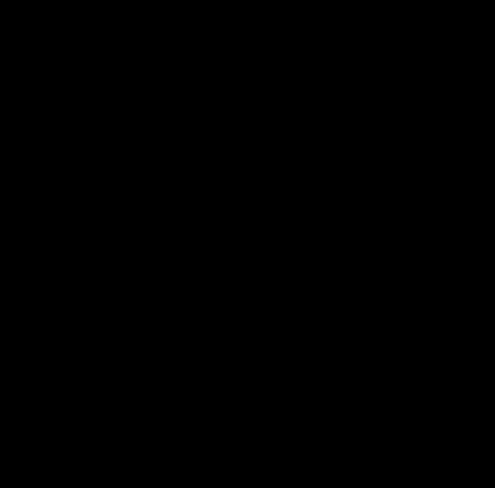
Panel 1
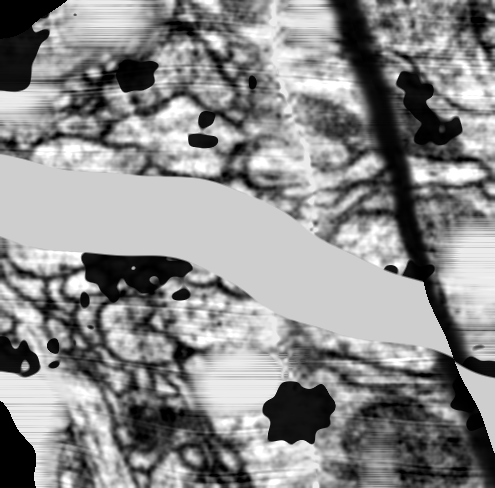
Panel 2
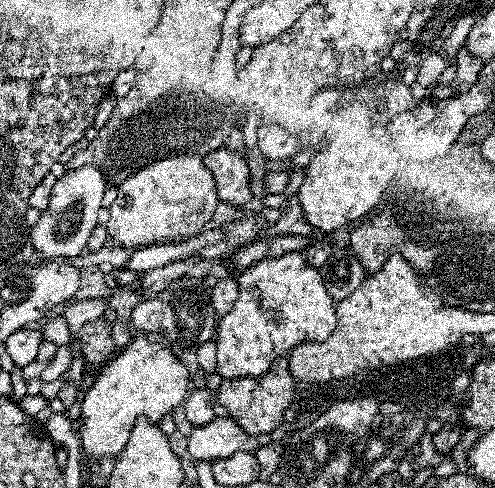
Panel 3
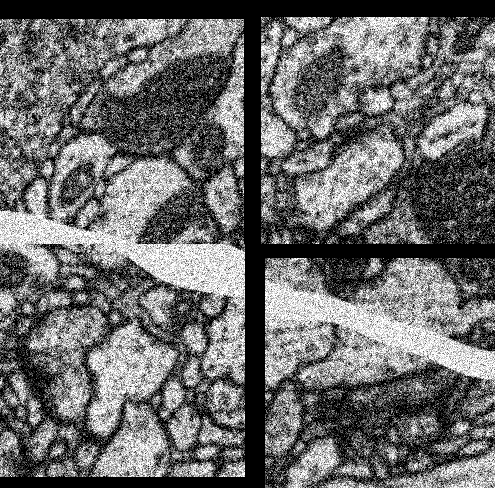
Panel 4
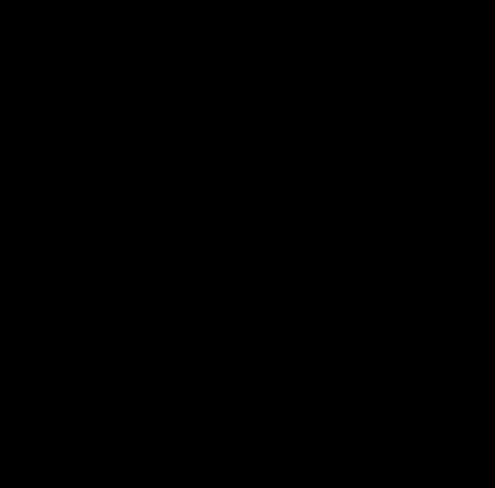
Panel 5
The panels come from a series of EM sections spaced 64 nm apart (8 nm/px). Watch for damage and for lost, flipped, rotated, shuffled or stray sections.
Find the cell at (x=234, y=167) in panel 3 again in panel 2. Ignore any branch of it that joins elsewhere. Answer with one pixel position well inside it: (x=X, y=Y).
(x=370, y=164)

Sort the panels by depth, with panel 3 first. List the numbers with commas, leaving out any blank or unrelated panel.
3, 4, 2

